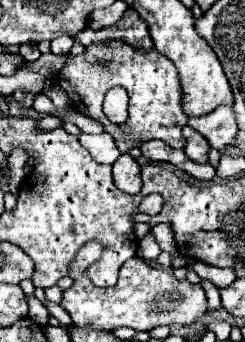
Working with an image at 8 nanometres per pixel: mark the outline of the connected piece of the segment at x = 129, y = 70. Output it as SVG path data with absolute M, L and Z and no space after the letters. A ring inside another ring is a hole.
M108 41L102 45L90 45L82 55L70 55L66 67L58 73L58 85L68 93L76 111L96 119L104 125L104 131L116 139L120 153L128 153L132 147L142 145L150 139L166 141L172 149L184 149L182 129L186 125L186 115L182 111L180 83L176 77L176 67L156 49L150 53L140 53L130 49L124 41ZM120 85L128 91L130 107L124 125L114 125L102 113L102 101L108 89Z

